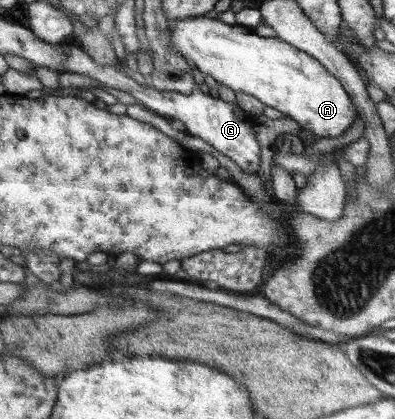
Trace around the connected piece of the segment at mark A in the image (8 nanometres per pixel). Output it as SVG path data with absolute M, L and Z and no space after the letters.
M206 16L179 18L170 23L168 21L165 35L168 36L171 47L203 75L211 75L217 83L227 85L233 91L243 91L247 95L253 95L265 106L278 109L283 115L295 119L297 124L307 132L319 135L319 137L339 137L356 119L355 115L358 111L341 82L330 71L327 71L318 59L307 55L282 39L262 37L252 28L229 25L221 19Z

